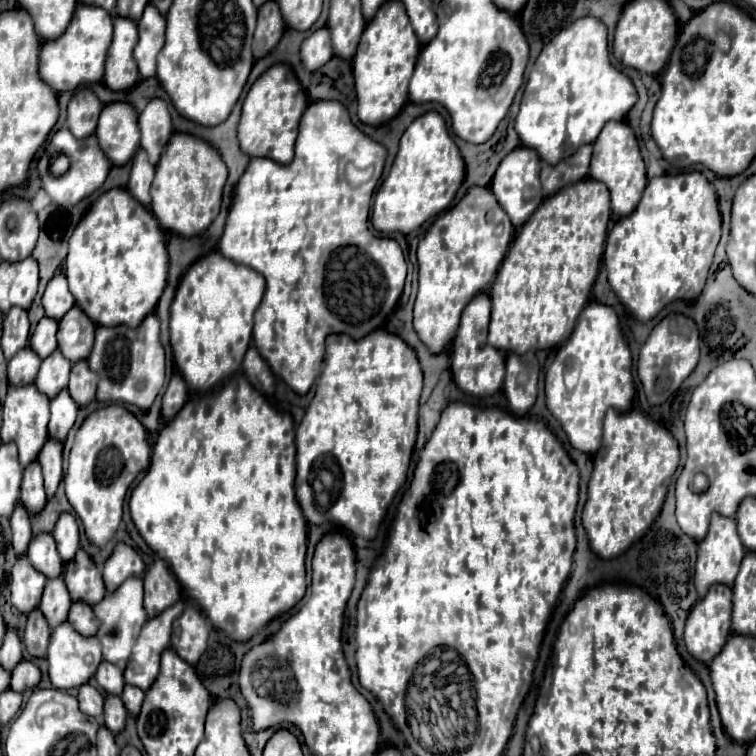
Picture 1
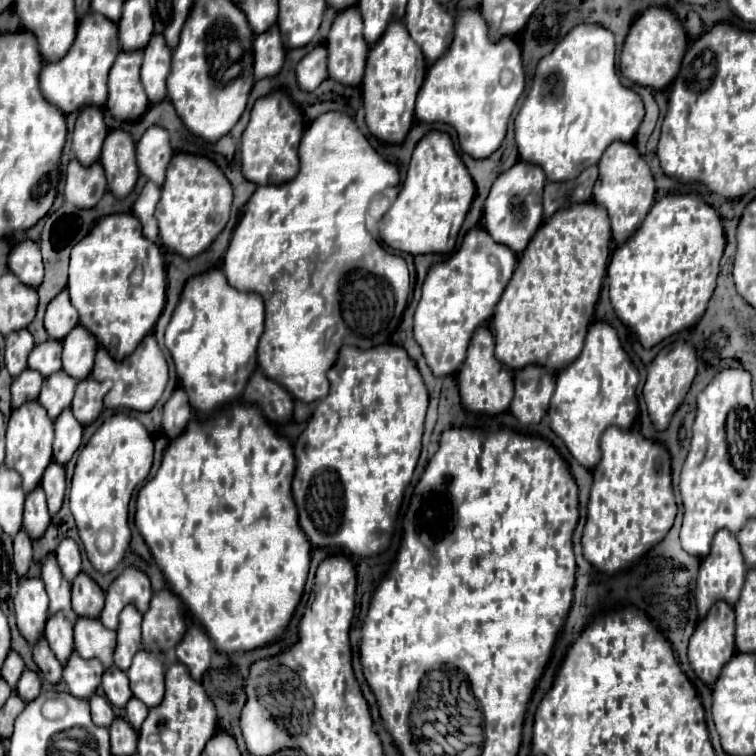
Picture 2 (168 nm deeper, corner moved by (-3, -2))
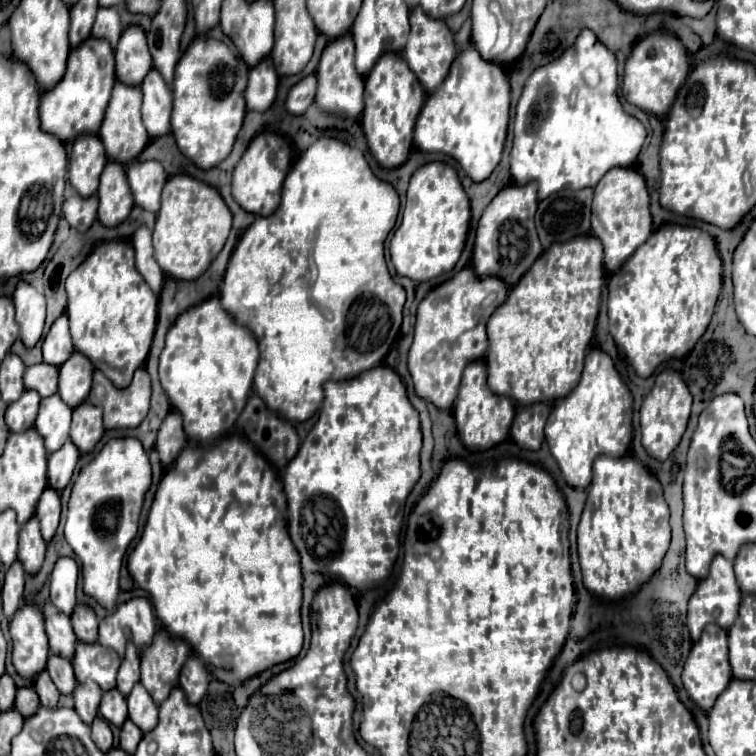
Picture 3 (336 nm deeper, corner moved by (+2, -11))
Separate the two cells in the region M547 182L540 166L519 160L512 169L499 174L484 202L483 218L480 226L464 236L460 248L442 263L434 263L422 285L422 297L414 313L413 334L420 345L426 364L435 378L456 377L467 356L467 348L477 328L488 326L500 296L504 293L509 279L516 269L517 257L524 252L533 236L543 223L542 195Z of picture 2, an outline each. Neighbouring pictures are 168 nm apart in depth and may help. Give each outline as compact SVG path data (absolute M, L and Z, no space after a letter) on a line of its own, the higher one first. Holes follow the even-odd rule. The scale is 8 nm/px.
M519 160L512 169L499 174L484 202L480 226L494 242L508 246L517 256L524 252L544 221L542 195L546 182L545 172L540 166Z
M475 227L464 236L460 248L451 253L451 257L442 263L434 263L422 285L422 297L414 313L413 334L420 345L426 364L435 378L456 377L467 356L467 348L477 328L488 326L500 296L504 293L509 279L517 265L517 255L508 246L498 244L484 230Z

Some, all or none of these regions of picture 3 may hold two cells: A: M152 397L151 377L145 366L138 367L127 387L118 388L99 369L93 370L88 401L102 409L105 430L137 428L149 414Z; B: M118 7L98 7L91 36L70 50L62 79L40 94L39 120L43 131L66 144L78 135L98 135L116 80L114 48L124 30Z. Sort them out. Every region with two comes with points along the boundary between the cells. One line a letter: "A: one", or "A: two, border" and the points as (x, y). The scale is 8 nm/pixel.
A: one
B: two, border (91, 36), (97, 35), (104, 38), (113, 48)

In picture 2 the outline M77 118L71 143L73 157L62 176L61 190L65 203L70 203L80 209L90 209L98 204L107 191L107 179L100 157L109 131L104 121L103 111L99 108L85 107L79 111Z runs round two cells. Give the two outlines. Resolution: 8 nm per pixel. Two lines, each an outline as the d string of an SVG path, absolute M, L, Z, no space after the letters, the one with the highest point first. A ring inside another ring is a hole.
M85 107L79 111L77 118L72 134L71 152L82 166L89 167L100 161L103 143L109 131L103 111L99 108Z
M72 157L62 176L61 190L65 203L80 209L94 208L107 191L107 179L101 162L87 167Z

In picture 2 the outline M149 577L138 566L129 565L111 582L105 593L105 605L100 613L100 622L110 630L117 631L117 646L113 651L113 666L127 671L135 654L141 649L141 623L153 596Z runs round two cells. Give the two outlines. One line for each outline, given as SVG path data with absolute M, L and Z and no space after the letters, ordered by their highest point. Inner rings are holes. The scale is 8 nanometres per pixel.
M129 565L111 582L105 593L105 605L100 622L110 630L117 631L119 617L125 606L133 604L144 615L153 596L149 577L138 566Z
M133 604L125 606L120 613L117 627L117 646L113 651L113 666L127 671L135 654L141 649L141 623L143 615Z

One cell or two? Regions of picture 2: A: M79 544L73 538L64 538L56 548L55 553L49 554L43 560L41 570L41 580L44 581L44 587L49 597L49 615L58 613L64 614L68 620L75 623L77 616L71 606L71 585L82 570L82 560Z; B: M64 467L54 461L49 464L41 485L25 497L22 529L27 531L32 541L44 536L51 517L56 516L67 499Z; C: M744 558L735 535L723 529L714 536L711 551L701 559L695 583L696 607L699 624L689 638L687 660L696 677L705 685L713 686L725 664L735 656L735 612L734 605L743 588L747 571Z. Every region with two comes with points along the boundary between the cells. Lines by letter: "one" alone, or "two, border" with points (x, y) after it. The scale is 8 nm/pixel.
A: two, border (55, 553), (54, 556), (60, 573), (70, 585)
B: two, border (41, 485), (45, 495), (47, 512), (51, 516)
C: two, border (733, 607), (726, 601), (718, 600), (700, 620)

